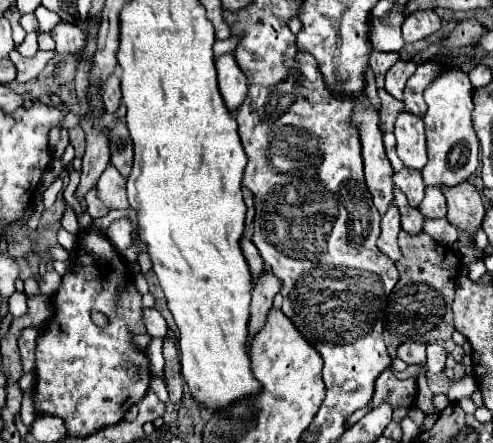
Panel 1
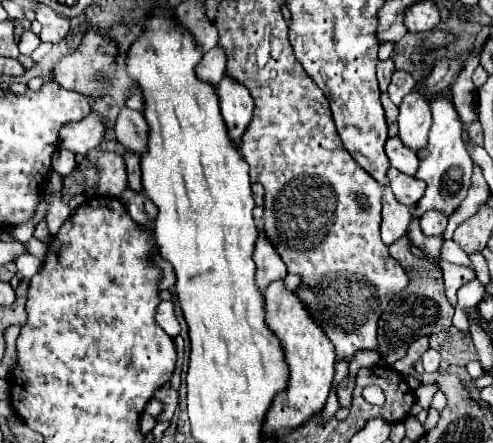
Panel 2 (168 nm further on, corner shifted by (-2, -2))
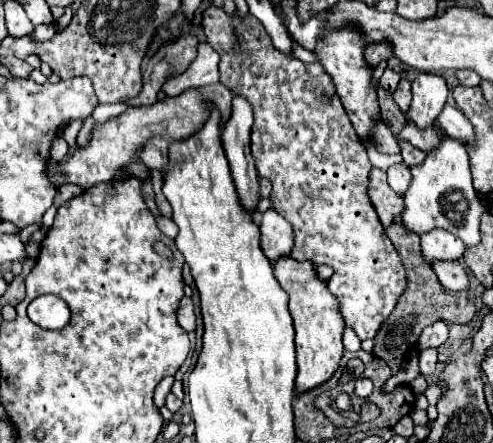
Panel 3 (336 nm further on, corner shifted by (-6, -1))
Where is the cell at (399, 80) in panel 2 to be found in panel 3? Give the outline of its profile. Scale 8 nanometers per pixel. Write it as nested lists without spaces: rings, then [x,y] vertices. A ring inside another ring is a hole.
[[[400,79],[400,85],[394,91],[394,101],[398,103],[398,107],[406,113],[412,101],[412,93],[410,93],[410,81],[408,79]]]

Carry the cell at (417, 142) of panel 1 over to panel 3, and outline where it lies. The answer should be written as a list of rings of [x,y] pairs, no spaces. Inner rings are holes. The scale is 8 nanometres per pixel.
[[[420,73],[412,81],[412,103],[406,113],[406,119],[412,121],[418,129],[426,129],[440,115],[446,97],[448,87],[440,75]]]

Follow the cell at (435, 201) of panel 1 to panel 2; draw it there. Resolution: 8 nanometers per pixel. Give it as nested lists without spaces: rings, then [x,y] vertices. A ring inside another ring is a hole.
[[[430,210],[428,214],[424,214],[424,218],[420,218],[420,228],[424,236],[444,238],[446,224],[448,224],[448,218],[444,218],[444,214],[436,214],[436,210]]]

